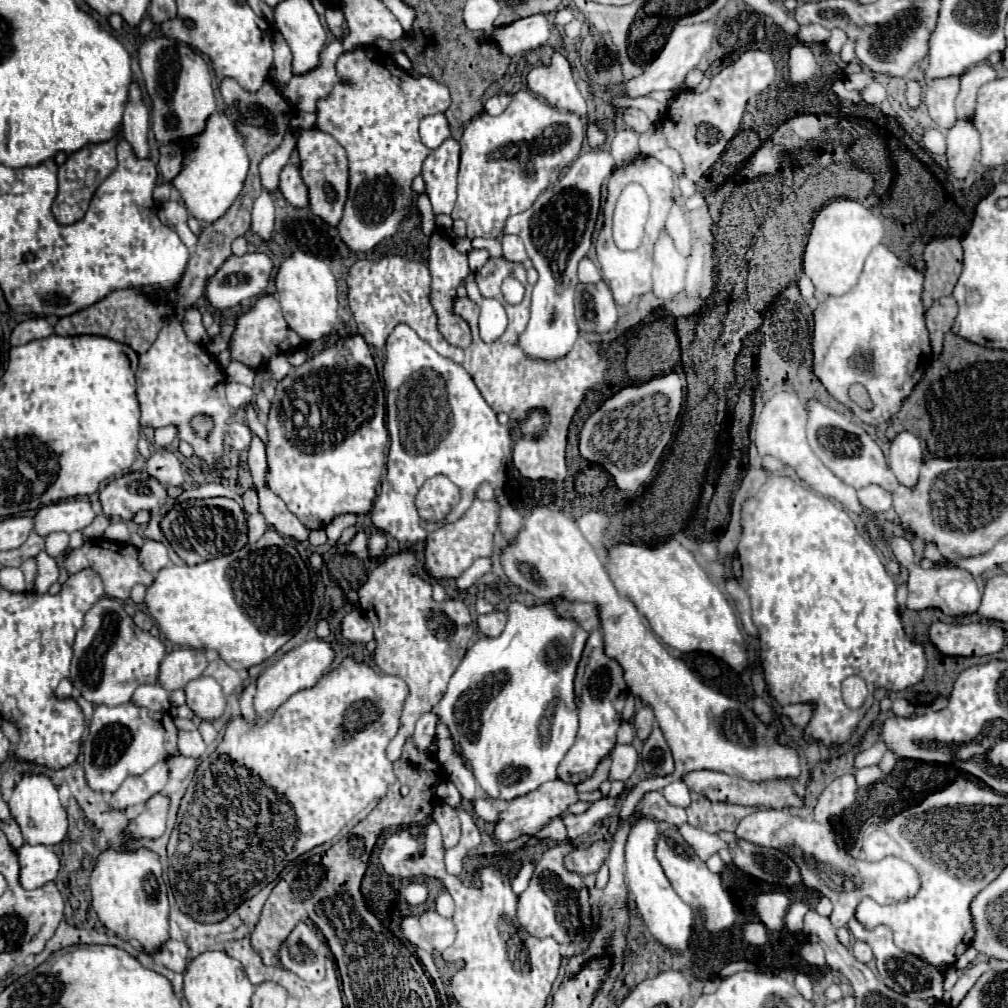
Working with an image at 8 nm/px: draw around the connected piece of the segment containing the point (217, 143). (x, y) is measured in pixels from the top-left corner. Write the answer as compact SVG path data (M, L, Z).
M212 114L200 134L180 140L186 150L180 174L172 180L172 186L180 192L186 208L204 224L212 224L222 218L234 204L244 188L250 160L246 154L246 140L240 136L236 124L228 114Z

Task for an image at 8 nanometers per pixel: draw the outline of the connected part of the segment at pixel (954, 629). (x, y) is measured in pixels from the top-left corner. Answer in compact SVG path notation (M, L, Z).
M936 622L930 628L930 638L934 642L934 646L946 654L946 656L984 656L984 654L994 654L1002 648L1004 644L1004 630L992 624L968 624L968 626L960 626L960 624L944 624L944 622Z

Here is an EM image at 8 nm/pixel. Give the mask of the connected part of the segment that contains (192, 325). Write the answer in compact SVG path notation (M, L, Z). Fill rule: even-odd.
M194 306L186 308L184 310L184 318L182 318L182 326L184 326L184 332L190 336L190 340L202 344L208 340L208 334L204 330L204 324L202 324L202 312Z

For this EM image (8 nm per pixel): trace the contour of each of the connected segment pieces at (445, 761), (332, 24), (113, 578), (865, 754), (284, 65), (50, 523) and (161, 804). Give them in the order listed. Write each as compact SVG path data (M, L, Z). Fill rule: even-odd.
M438 722L438 726L436 726L436 744L438 744L438 760L448 774L448 780L452 780L456 784L464 802L472 804L476 798L482 796L482 790L480 790L472 770L466 768L464 760L454 752L452 736L442 722Z
M328 6L326 8L326 16L324 16L330 32L336 36L336 38L344 38L344 16L342 16L342 10L336 8L336 6Z
M106 538L86 540L82 548L68 550L64 554L64 568L66 568L68 574L74 574L74 572L78 572L82 568L94 568L102 576L106 596L118 598L118 600L128 600L130 598L130 590L136 584L150 586L154 582L154 576L140 566L140 562L138 562L138 548L136 546L122 544L122 542L110 542Z
M876 742L874 746L870 746L870 748L866 748L866 750L860 750L860 752L856 754L856 758L854 758L854 768L860 770L860 768L864 768L864 766L878 764L884 752L886 752L886 746L884 746L882 742Z
M276 34L274 38L274 68L278 86L284 88L286 82L292 78L292 50L280 34Z
M70 498L56 504L42 506L36 520L36 532L40 536L48 536L50 532L74 532L86 528L96 518L96 512L88 498Z
M160 794L152 796L148 800L148 810L134 818L128 832L134 838L158 838L164 832L166 814L168 814L168 798Z

